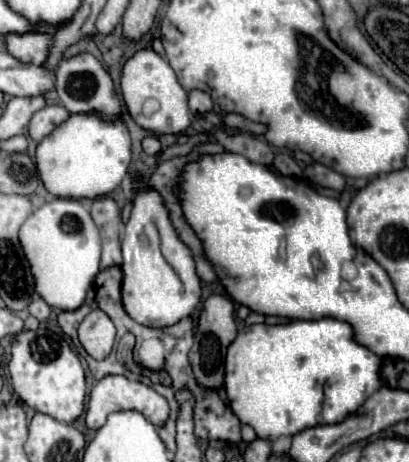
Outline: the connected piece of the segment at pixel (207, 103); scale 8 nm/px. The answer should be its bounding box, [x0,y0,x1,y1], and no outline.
[188,90,214,116]

